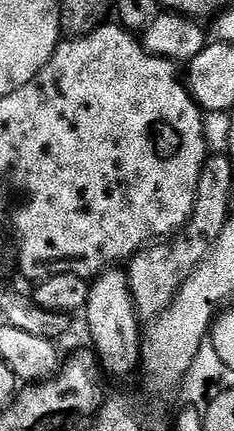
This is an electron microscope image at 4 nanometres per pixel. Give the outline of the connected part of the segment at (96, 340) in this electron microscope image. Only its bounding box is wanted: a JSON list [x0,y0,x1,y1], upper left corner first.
[83,267,142,379]

